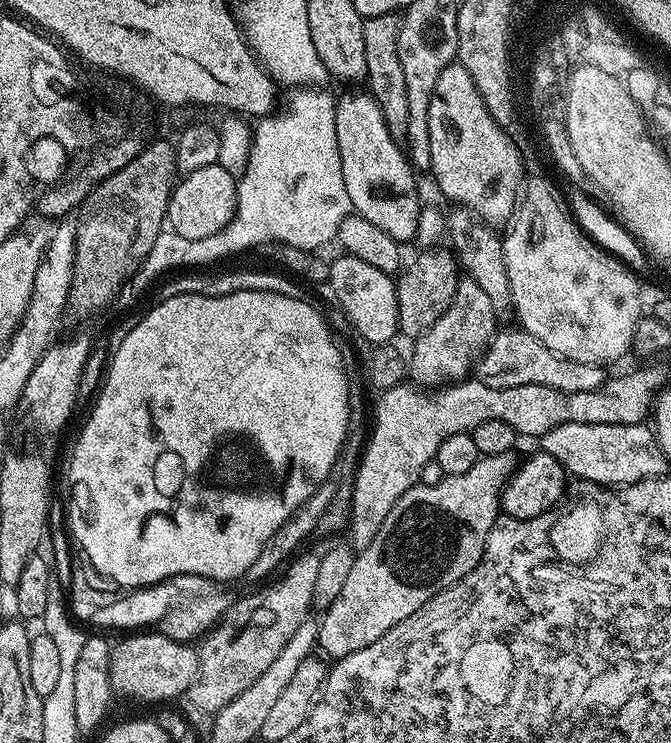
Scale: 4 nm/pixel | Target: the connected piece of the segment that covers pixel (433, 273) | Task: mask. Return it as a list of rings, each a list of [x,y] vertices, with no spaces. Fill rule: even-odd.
[[[424,250],[412,265],[405,267],[396,280],[396,297],[398,298],[399,335],[415,338],[424,333],[450,306],[456,293],[458,282],[462,278],[458,261],[451,251]]]

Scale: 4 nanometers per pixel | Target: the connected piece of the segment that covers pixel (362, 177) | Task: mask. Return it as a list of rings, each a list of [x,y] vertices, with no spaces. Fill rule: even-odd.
[[[361,90],[361,92],[352,92],[349,96],[343,97],[341,95],[336,101],[336,133],[338,134],[338,154],[342,158],[342,178],[346,182],[346,194],[350,194],[350,202],[352,203],[355,215],[366,218],[366,222],[370,222],[378,230],[386,230],[386,234],[390,234],[390,238],[394,238],[398,242],[405,242],[404,240],[409,240],[409,242],[415,241],[416,226],[422,207],[421,201],[416,201],[420,196],[419,190],[416,189],[416,179],[418,179],[418,176],[412,165],[408,163],[405,149],[393,138],[390,130],[386,130],[386,122],[382,118],[382,110],[378,106],[376,99],[364,90]]]

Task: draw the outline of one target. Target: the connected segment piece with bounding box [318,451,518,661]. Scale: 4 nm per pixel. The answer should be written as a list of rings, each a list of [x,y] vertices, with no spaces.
[[[515,451],[493,456],[481,456],[466,474],[445,476],[434,486],[417,484],[415,488],[406,490],[394,506],[390,506],[390,514],[386,514],[386,522],[378,526],[378,534],[366,547],[356,552],[354,566],[350,566],[350,574],[342,585],[342,594],[334,598],[334,602],[319,617],[320,633],[318,648],[325,652],[325,657],[332,656],[333,661],[354,654],[354,650],[362,650],[370,646],[370,642],[378,642],[386,630],[398,626],[398,622],[423,613],[424,608],[439,592],[447,588],[455,589],[466,574],[470,574],[478,566],[484,553],[484,547],[492,529],[497,527],[501,519],[502,509],[500,496],[504,493],[504,483],[518,467],[518,456]]]

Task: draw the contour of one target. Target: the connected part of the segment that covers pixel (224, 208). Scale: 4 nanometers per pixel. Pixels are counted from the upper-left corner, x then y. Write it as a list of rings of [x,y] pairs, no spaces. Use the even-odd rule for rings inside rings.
[[[219,163],[187,173],[168,200],[167,227],[182,234],[182,238],[210,238],[210,234],[218,234],[236,217],[236,182],[237,177]]]

